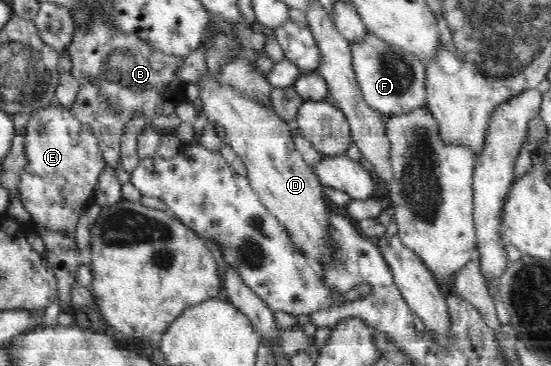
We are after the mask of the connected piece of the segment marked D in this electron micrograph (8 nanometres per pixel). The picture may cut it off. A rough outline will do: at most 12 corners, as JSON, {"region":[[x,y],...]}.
{"region":[[201,75],[199,99],[297,251],[332,257],[323,187],[269,102]]}

